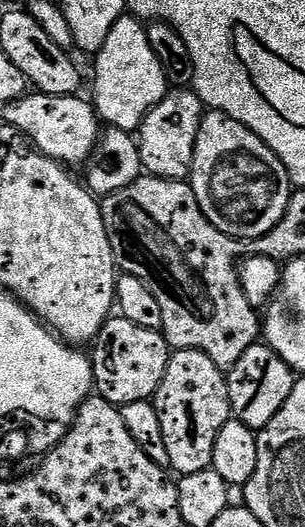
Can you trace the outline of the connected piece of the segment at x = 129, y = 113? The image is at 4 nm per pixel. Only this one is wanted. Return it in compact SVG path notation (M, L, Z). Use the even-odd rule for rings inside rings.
M124 16L109 28L109 36L99 53L94 55L95 62L95 98L93 105L95 113L108 127L128 132L138 131L139 125L145 120L147 113L169 93L165 74L153 48L149 48L147 26L134 16Z

